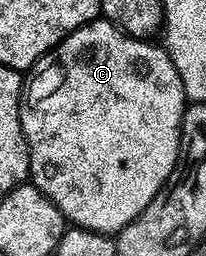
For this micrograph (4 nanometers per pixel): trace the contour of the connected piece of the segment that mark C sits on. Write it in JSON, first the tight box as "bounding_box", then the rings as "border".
{"bounding_box":[21,22,187,235],"border":[[[87,22],[28,71],[21,96],[21,127],[29,145],[29,178],[74,227],[116,235],[155,200],[175,168],[187,99],[171,56],[164,45],[155,43],[132,38],[111,22]]]}

